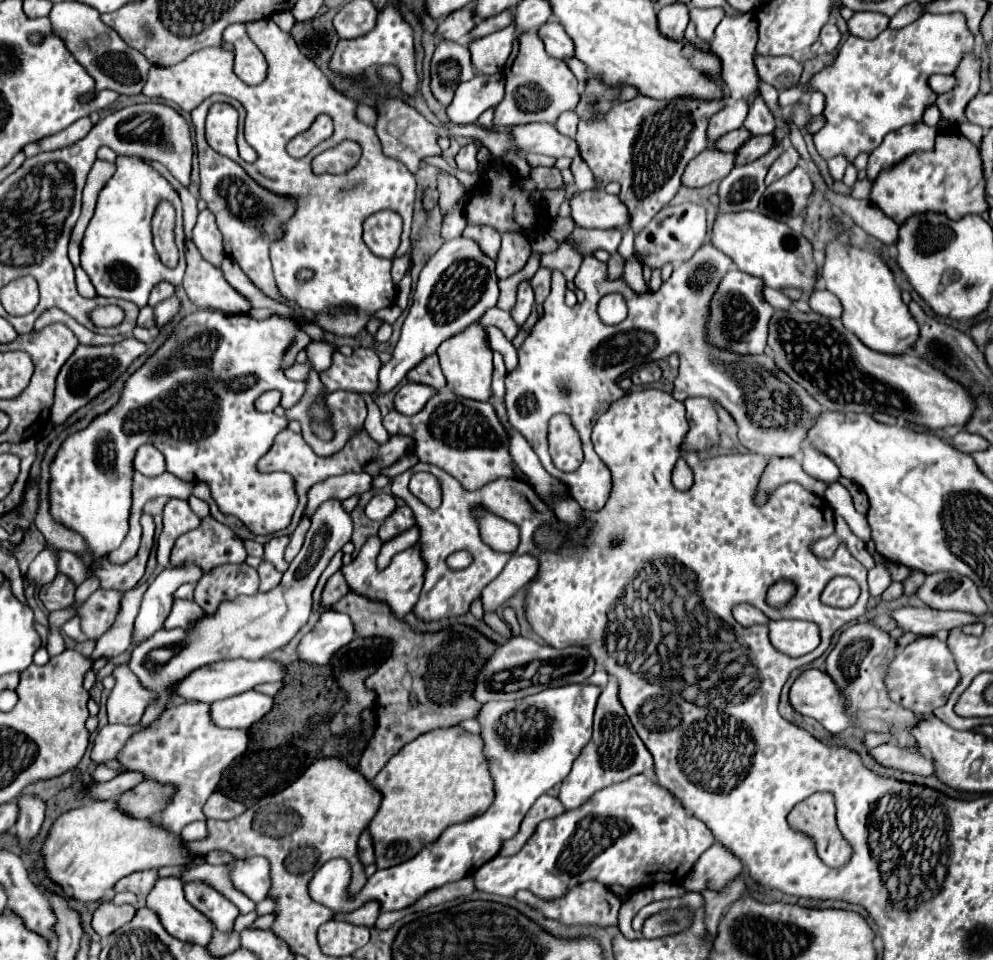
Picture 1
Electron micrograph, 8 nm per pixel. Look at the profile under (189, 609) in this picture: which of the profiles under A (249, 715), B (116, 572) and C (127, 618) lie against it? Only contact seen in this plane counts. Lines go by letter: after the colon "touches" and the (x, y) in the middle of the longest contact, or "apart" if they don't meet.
A: apart
B: apart
C: apart

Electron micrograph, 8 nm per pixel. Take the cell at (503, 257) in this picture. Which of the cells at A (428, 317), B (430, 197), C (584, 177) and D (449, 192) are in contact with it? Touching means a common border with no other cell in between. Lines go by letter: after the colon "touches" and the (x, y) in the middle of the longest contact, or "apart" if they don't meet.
A: touches (495, 271)
B: apart
C: apart
D: apart

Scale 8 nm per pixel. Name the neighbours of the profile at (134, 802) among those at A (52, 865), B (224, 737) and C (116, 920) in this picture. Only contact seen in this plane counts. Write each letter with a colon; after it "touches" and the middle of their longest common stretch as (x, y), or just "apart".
A: touches (128, 814)
B: touches (169, 797)
C: apart

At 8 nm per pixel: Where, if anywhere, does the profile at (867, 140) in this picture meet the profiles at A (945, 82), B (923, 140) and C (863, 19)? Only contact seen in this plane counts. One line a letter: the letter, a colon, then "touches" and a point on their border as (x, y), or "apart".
A: touches (933, 75)
B: touches (893, 131)
C: touches (869, 38)

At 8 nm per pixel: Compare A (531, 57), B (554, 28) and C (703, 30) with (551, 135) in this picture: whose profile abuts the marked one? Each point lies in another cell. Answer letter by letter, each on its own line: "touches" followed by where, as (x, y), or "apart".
A: touches (532, 122)
B: apart
C: apart

